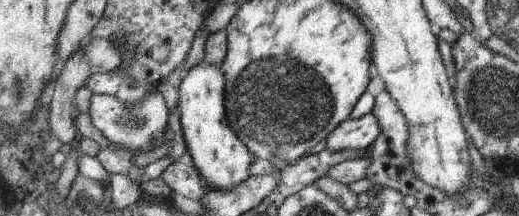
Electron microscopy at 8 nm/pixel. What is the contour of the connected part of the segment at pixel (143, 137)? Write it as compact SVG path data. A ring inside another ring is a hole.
M154 91L151 96L147 96L137 106L125 104L117 96L111 94L95 93L93 110L91 110L97 128L113 144L125 148L125 154L128 156L154 150L155 146L157 146L157 141L162 137L160 130L169 128L169 112L169 102L167 102L165 94L160 91Z

